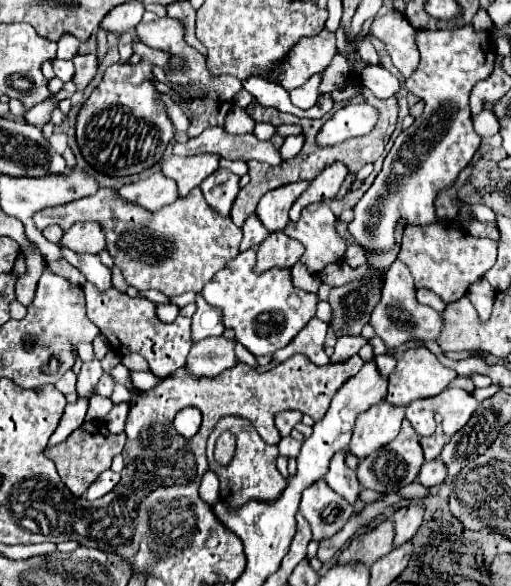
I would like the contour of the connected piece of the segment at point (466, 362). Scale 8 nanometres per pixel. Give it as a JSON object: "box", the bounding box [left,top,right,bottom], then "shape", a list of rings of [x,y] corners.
{"box":[440,357,488,376],"shape":[[[440,357],[440,361],[446,367],[456,369],[459,376],[470,376],[470,373],[482,373],[482,375],[488,373],[488,365],[484,361],[480,361],[480,357],[468,357],[468,359],[462,359],[462,361],[452,361],[448,357]]]}

